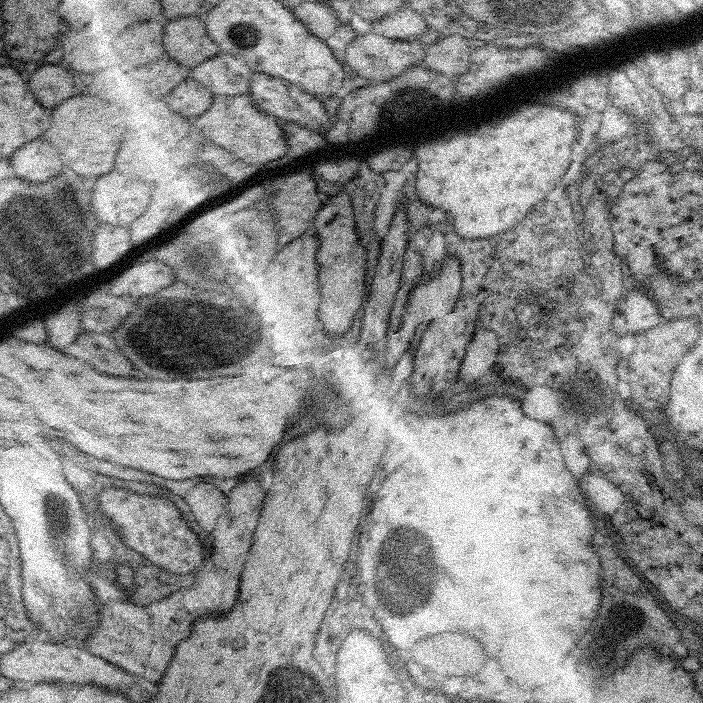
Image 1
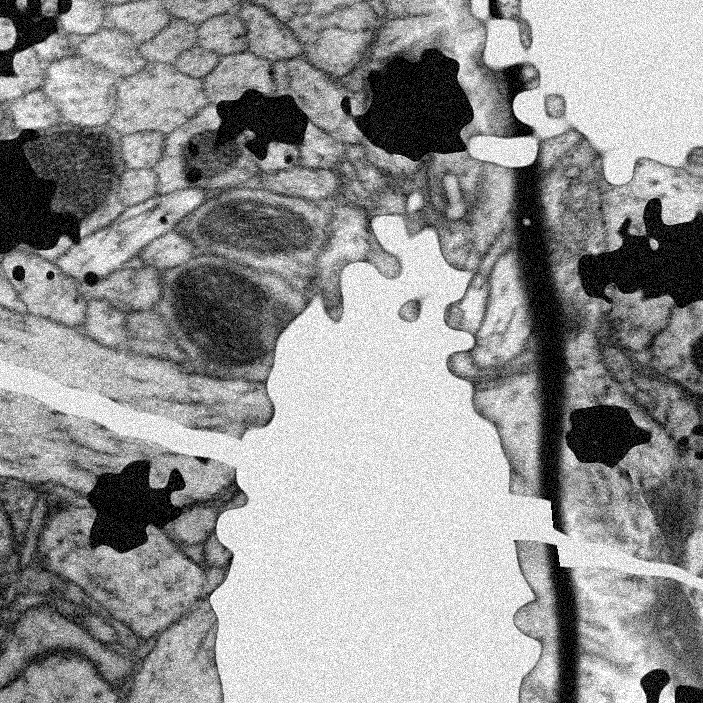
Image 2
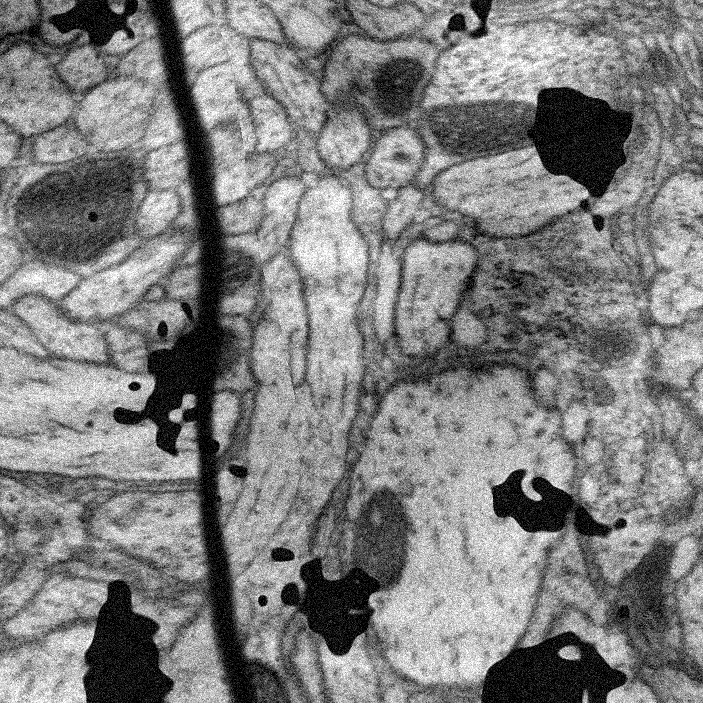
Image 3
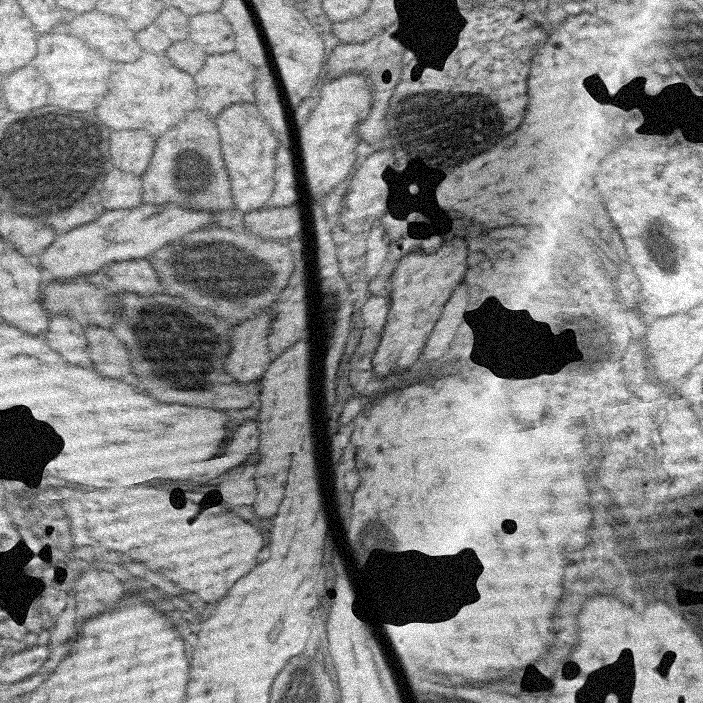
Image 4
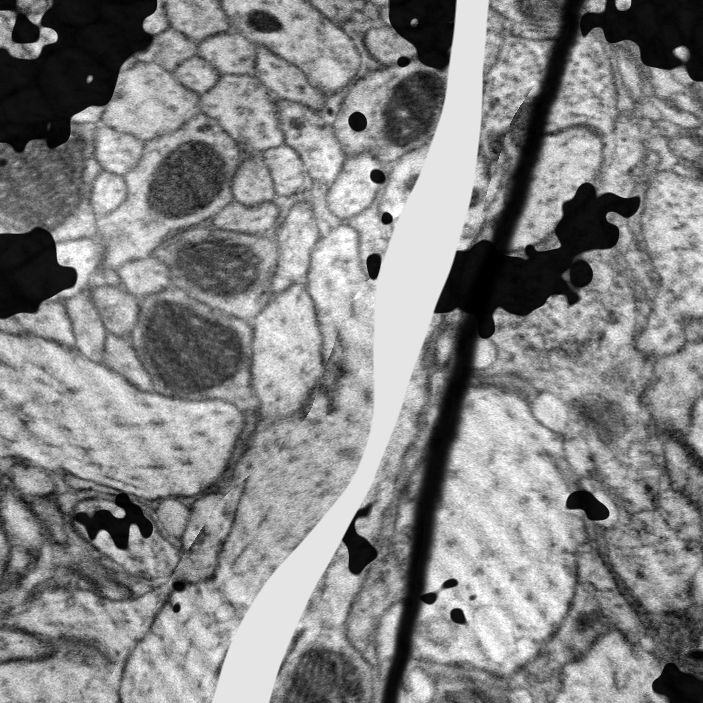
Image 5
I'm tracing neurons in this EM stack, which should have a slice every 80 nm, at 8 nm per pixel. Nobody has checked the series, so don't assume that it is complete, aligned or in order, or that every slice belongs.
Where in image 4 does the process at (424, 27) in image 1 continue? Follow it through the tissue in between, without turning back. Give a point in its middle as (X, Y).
(339, 3)

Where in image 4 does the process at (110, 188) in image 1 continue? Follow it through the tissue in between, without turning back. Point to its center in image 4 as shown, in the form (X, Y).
(131, 152)

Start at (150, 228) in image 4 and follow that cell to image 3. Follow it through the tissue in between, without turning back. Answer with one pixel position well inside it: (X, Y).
(112, 292)

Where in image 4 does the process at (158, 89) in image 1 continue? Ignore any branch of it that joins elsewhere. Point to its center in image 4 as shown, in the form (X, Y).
(172, 25)

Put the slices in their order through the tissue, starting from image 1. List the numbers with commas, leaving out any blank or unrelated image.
1, 5, 3, 2, 4

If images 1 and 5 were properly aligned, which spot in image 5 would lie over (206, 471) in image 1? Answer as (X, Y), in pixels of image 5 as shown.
(173, 495)

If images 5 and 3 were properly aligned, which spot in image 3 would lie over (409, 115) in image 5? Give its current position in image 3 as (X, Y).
(392, 97)

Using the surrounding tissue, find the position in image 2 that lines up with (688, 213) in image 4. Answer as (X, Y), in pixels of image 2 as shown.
(673, 184)

